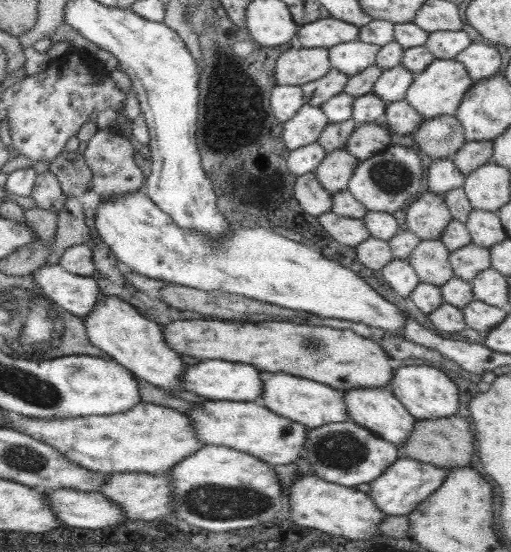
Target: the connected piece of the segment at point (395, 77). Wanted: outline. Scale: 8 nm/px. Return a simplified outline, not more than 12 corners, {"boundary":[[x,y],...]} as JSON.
{"boundary":[[383,70],[372,93],[387,103],[406,98],[413,73]]}

